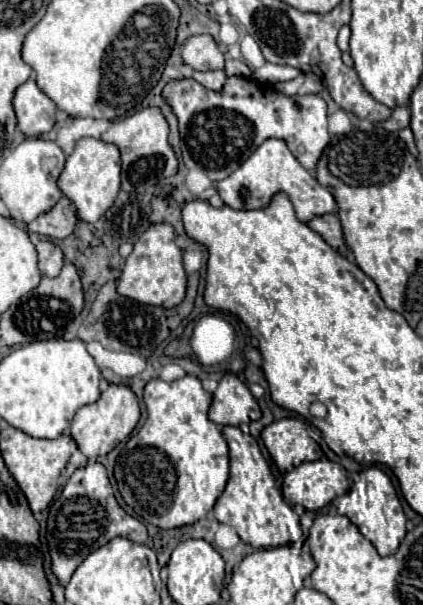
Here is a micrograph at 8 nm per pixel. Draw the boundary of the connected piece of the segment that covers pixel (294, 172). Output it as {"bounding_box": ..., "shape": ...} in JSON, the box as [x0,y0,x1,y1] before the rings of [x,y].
{"bounding_box":[215,138,335,222],"shape":[[[267,138],[235,172],[215,184],[221,200],[239,210],[247,208],[263,208],[269,204],[275,192],[285,192],[293,202],[295,214],[301,222],[307,222],[311,216],[321,216],[327,212],[335,212],[335,198],[327,188],[323,188],[309,172],[297,162],[287,144],[279,138]]]}

